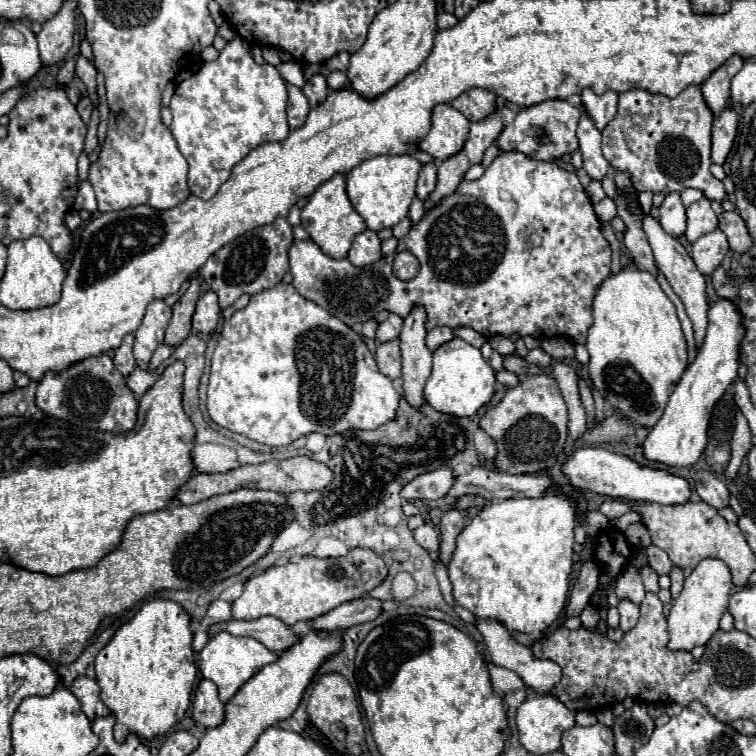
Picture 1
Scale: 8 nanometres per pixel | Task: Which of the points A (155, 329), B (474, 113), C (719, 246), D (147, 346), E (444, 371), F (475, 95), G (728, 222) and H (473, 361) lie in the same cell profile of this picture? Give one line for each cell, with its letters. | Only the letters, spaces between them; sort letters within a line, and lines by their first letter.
A D
B F
C
E H
G

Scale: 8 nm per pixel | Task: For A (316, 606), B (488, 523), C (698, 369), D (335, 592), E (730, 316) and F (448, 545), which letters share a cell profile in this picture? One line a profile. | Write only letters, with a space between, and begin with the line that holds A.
A D
B
C E
F

